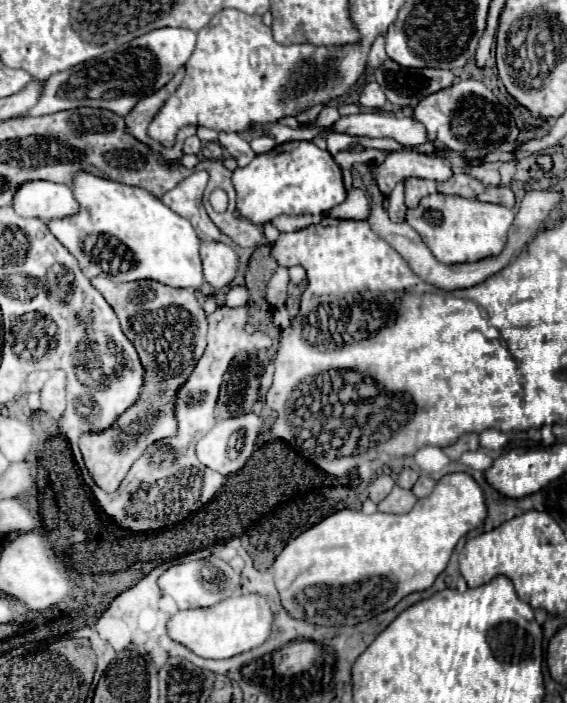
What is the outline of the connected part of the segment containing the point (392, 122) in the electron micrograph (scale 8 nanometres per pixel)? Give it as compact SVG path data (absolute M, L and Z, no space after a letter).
M380 111L358 113L358 115L340 117L330 127L330 131L344 133L346 131L344 119L354 119L354 137L390 137L418 153L430 153L436 149L436 145L426 139L424 127L420 127L420 123L416 123L412 117L398 119L394 115L384 115Z

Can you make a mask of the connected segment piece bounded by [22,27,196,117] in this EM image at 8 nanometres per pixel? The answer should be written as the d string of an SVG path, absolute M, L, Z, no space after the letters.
M162 27L132 39L128 45L122 45L114 51L108 51L92 61L80 63L68 71L48 77L42 85L38 103L22 113L22 117L50 115L64 109L78 107L100 107L110 109L116 115L128 115L132 107L158 89L162 89L174 73L190 59L196 45L196 33L184 27Z

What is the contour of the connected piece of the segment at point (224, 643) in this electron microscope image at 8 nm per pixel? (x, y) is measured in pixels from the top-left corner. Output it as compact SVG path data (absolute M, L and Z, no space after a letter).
M256 593L236 595L236 597L222 599L212 607L178 611L168 621L168 635L176 643L188 647L198 657L226 659L226 657L234 657L238 653L244 653L262 645L270 635L272 619L274 619L274 613L270 611L262 595L256 595Z

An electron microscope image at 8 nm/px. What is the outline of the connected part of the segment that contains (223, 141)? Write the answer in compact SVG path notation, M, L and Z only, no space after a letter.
M220 133L218 135L218 141L220 141L220 145L222 147L226 147L228 151L230 151L230 155L238 161L238 167L246 167L254 157L256 157L256 153L250 149L250 145L244 141L244 139L240 139L236 133Z

